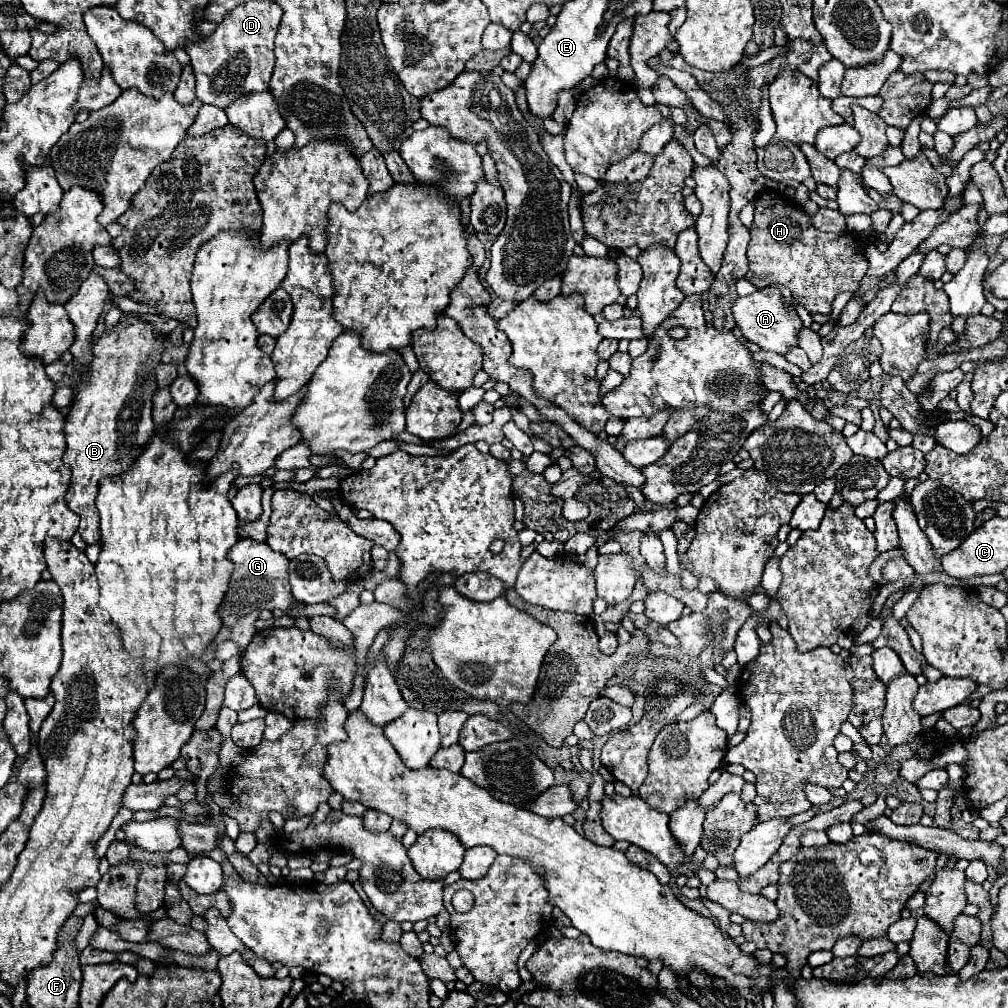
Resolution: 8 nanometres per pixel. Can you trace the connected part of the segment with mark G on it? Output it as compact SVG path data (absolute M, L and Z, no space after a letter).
M240 539L226 555L234 563L232 579L226 591L226 597L222 605L218 607L218 615L222 619L222 625L230 629L230 641L234 641L240 651L246 651L248 643L252 641L256 633L256 619L260 611L264 609L284 609L294 603L294 597L290 593L288 585L288 559L282 557L282 553L272 551L266 543L258 543L254 539Z

